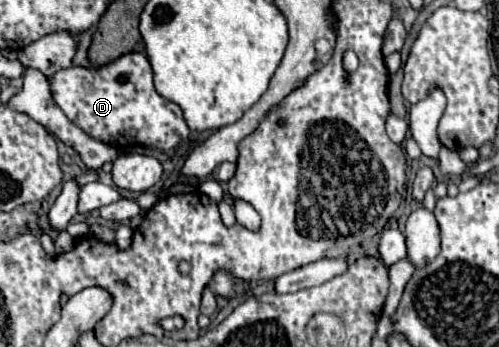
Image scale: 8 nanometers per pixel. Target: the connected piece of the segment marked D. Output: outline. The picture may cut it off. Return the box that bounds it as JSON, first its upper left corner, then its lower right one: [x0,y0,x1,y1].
[50,53,190,151]

